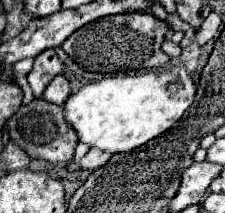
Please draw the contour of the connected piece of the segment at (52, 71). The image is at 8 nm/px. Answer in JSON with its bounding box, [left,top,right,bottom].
[27,51,63,97]

